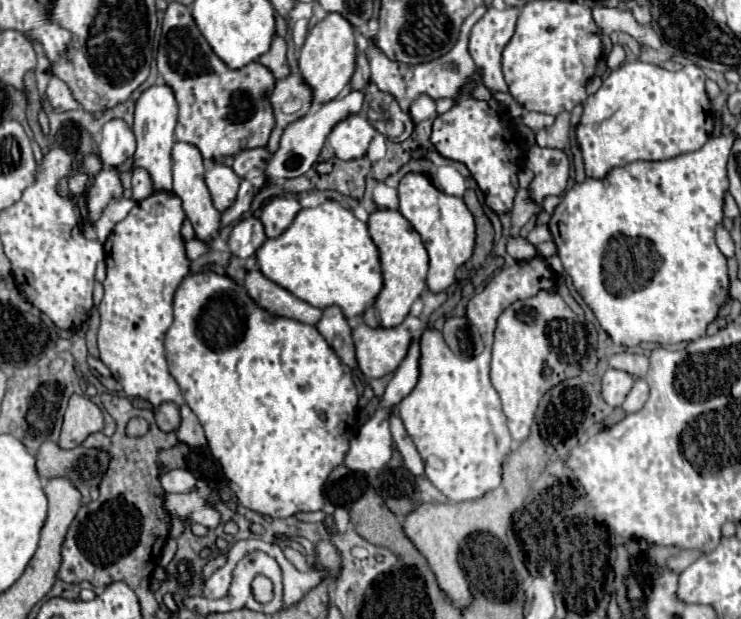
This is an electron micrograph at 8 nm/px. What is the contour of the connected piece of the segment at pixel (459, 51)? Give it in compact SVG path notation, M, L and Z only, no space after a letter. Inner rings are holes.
M480 5L462 23L458 43L452 47L452 51L436 59L436 99L442 99L442 97L456 99L462 95L462 89L472 81L476 67L468 53L468 35L472 25L486 13L486 9L488 9L486 5Z

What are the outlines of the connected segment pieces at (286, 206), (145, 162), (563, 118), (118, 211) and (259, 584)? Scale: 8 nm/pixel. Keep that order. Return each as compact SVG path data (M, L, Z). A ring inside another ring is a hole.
M276 197L276 199L272 199L262 209L262 215L260 215L266 237L268 239L280 237L288 229L288 225L292 223L292 219L296 217L298 211L300 211L300 205L294 197Z
M154 85L146 89L140 99L136 101L136 113L134 113L134 135L136 135L136 153L134 153L134 167L144 167L152 181L156 191L170 191L172 189L172 163L170 163L170 151L174 145L174 127L176 127L176 99L172 95L172 89L168 85Z
M562 111L560 115L556 115L554 125L536 133L536 143L540 147L564 149L566 143L568 143L568 131L570 131L570 113Z
M120 197L120 199L112 199L112 201L104 207L100 219L96 221L96 233L98 233L98 241L100 241L100 243L106 241L106 237L108 237L110 231L114 229L114 225L116 225L118 221L122 221L134 205L136 205L134 200L122 199L122 197Z
M256 577L254 581L252 581L252 593L254 593L254 597L258 599L258 601L262 601L262 603L266 603L266 601L270 601L272 599L272 583L270 583L270 579L266 579L266 577Z

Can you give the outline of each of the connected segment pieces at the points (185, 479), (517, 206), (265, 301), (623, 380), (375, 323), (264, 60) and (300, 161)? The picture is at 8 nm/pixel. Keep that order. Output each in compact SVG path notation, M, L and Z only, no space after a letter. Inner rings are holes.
M174 469L174 471L166 471L160 475L162 487L166 493L190 493L196 491L196 479L190 471L184 469Z
M518 189L516 191L516 197L514 197L514 207L512 207L512 231L510 235L518 235L520 227L534 215L538 213L540 207L536 207L532 201L530 201L530 195L526 189Z
M252 269L246 275L244 285L246 285L248 293L252 295L252 299L274 315L290 317L290 319L296 319L296 321L302 321L308 325L316 325L316 321L322 315L322 311L318 307L312 307L306 301L294 297L290 291L286 291L280 285L276 285L274 281L266 279L258 269Z
M608 369L602 377L602 397L610 407L620 407L634 385L634 377L626 371Z
M376 209L368 219L368 231L380 251L384 289L380 291L376 303L364 313L362 319L370 327L396 327L408 317L412 303L426 289L428 251L418 235L418 231L410 225L410 221L400 211Z
M276 35L276 39L272 41L270 51L260 57L260 63L264 67L268 67L276 79L288 77L290 69L288 69L288 61L286 61L286 41Z
M350 91L346 97L328 101L324 105L320 105L320 107L314 107L308 115L304 115L296 123L290 123L284 129L284 135L280 139L278 151L272 155L272 159L270 159L268 167L266 167L266 185L274 183L276 179L294 179L294 177L304 175L316 163L316 159L320 155L320 149L324 147L324 139L332 131L332 127L340 119L344 119L344 115L358 113L362 109L362 99L364 99L364 95L360 91Z

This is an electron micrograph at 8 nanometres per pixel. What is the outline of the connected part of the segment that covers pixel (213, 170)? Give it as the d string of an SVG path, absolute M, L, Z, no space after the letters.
M214 163L206 171L206 185L212 195L212 203L218 211L224 211L230 207L236 199L240 177L234 173L232 167L226 167L222 163Z

